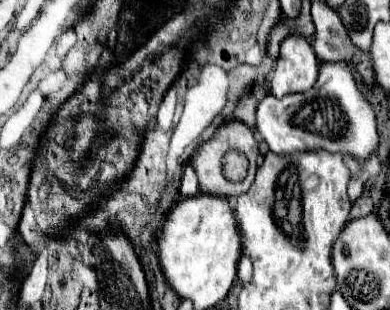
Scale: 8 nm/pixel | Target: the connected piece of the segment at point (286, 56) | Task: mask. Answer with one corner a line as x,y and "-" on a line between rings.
289,35
279,47
275,71
271,77
271,93
285,97
289,93
305,93
319,75
319,61
313,45
301,35

